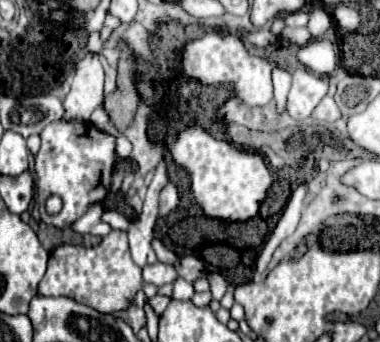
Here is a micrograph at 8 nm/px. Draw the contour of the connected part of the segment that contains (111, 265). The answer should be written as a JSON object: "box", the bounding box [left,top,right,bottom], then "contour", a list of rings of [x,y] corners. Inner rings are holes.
{"box":[39,230,141,314],"contour":[[[111,230],[111,234],[107,234],[95,248],[83,248],[75,244],[63,244],[55,248],[49,256],[49,268],[39,282],[41,296],[69,296],[101,314],[127,310],[141,288],[141,268],[131,260],[127,232],[121,230]]]}

